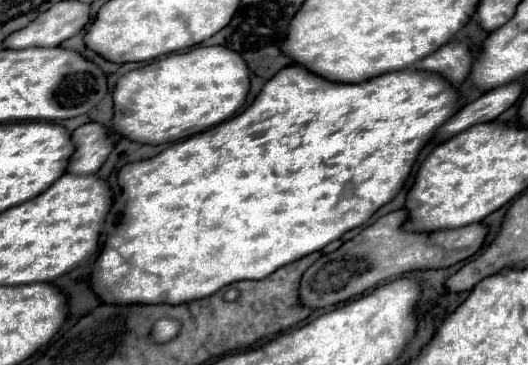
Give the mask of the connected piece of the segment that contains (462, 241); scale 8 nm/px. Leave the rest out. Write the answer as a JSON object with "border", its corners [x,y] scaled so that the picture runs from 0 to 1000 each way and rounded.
{"border":[[[765,575],[739,581],[693,619],[678,647],[652,663],[640,685],[606,701],[568,767],[568,833],[583,844],[617,844],[640,827],[655,827],[727,767],[758,762],[780,740],[818,740],[860,729],[894,696],[902,696],[917,663],[920,625],[913,614],[890,614],[864,630],[833,630],[822,641],[765,636]]]}

